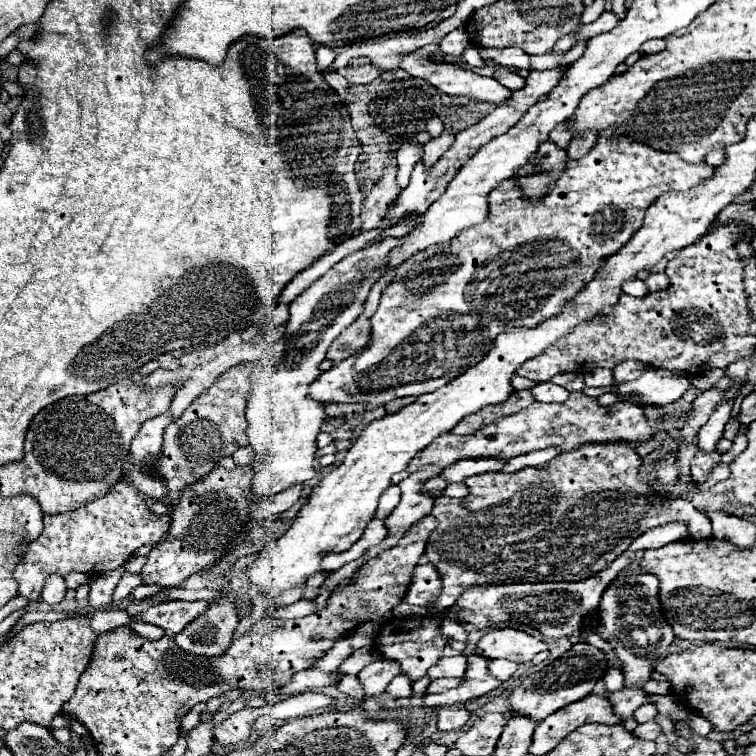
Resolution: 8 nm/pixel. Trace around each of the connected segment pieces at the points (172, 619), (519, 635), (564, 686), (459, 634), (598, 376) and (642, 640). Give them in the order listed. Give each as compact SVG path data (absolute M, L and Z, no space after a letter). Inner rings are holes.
M170 600L156 606L150 606L142 614L134 616L142 622L160 626L166 634L176 636L184 626L188 626L198 614L202 614L208 608L208 602L196 600L196 602L184 602L184 600Z
M514 628L488 632L476 646L476 654L488 660L504 658L512 662L530 662L538 652L548 650L548 644Z
M578 642L562 658L554 660L544 670L530 674L528 678L524 678L520 682L518 688L512 690L512 694L508 698L510 700L510 716L522 714L526 718L532 718L534 722L540 722L546 716L550 716L552 712L560 710L562 706L588 696L592 692L594 684L604 676L604 672L606 672L606 656L602 654L602 650L598 650L586 642Z
M454 620L442 622L442 634L446 634L446 638L454 638L454 640L460 640L460 642L466 642L466 638L468 638L464 626L454 622Z
M594 368L592 372L588 372L584 376L586 386L610 386L610 382L614 382L612 378L612 370L608 368Z
M620 574L604 592L600 602L600 616L602 624L598 634L608 640L612 650L616 652L616 658L622 664L624 672L624 688L618 692L612 692L608 700L614 704L614 710L620 718L624 718L624 727L629 731L638 725L632 718L638 706L652 702L650 694L646 694L644 684L650 680L650 674L654 672L654 666L658 660L662 660L666 648L674 640L674 632L664 620L660 612L660 600L658 600L658 578L652 574Z

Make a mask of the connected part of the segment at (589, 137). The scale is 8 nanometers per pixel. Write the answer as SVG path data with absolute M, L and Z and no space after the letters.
M586 134L586 138L574 138L574 144L570 146L570 158L584 156L594 144L596 144L596 134Z

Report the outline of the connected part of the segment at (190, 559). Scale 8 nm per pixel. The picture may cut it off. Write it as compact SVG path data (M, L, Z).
M216 466L216 470L200 478L194 486L188 486L180 502L172 508L172 526L168 534L148 554L148 562L140 572L144 584L160 584L166 588L180 586L190 574L206 570L212 562L232 552L248 530L248 512L254 504L250 482L250 468L236 466L228 472Z

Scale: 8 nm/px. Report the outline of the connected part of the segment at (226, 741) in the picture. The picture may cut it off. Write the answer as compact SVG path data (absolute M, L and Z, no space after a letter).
M262 706L262 708L242 708L240 712L236 712L234 716L226 718L222 724L218 724L214 728L214 740L220 746L236 746L236 744L244 744L250 738L250 726L252 722L262 716L268 714L270 706Z

